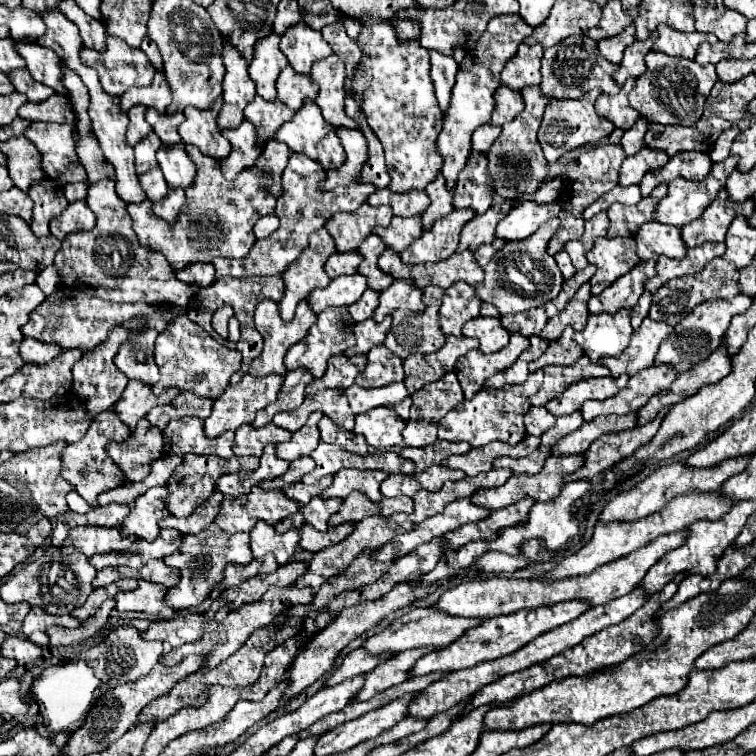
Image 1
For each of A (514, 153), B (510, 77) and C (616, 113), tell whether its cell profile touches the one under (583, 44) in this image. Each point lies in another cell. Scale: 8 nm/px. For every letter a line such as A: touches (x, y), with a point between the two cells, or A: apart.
A: touches (544, 93)
B: touches (540, 67)
C: touches (611, 95)

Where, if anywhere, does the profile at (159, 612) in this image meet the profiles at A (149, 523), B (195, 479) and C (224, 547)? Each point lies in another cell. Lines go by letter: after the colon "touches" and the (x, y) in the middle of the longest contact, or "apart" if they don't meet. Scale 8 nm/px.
A: apart
B: apart
C: touches (166, 603)

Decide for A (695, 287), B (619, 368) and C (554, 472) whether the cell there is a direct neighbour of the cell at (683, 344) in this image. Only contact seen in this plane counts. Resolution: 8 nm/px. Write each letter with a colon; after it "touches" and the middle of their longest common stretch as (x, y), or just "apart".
A: touches (706, 301)
B: touches (661, 344)
C: apart

